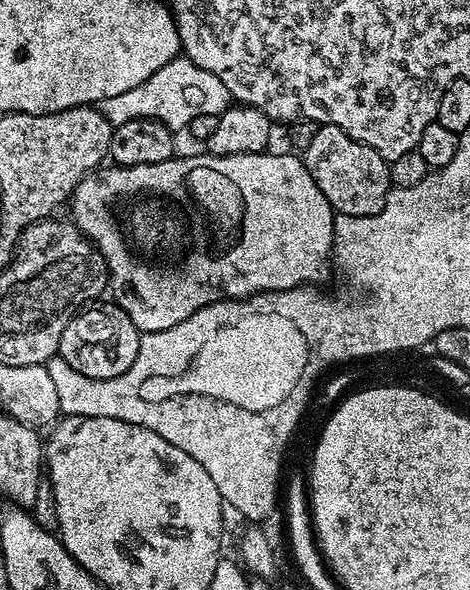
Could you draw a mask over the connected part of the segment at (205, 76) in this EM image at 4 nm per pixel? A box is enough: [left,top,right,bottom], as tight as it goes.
[101,57,233,129]

